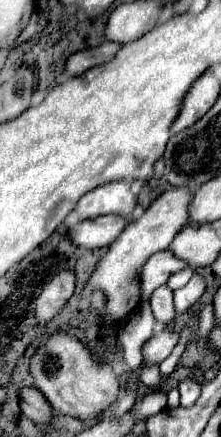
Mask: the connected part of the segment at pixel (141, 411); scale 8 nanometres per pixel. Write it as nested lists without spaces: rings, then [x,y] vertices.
[[[151,390],[151,392],[147,392],[143,398],[139,398],[135,402],[133,410],[137,410],[135,414],[139,416],[139,420],[143,420],[143,418],[149,418],[149,416],[155,416],[165,406],[167,406],[165,392],[163,390]]]

